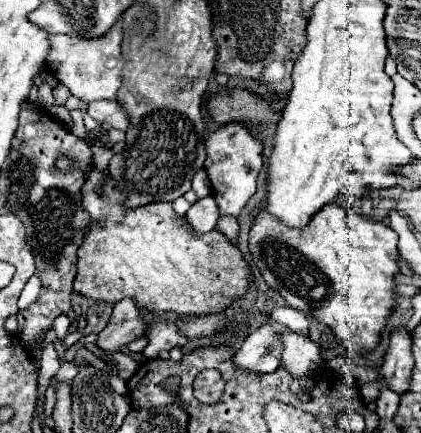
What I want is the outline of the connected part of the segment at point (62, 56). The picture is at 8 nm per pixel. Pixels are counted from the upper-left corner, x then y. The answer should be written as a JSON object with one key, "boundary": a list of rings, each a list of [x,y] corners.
{"boundary":[[[122,18],[102,36],[102,38],[74,38],[68,34],[52,34],[50,44],[52,52],[46,60],[48,70],[58,78],[60,84],[64,84],[74,96],[94,102],[94,100],[116,100],[120,82],[122,82],[122,46],[124,30],[122,30]]]}

